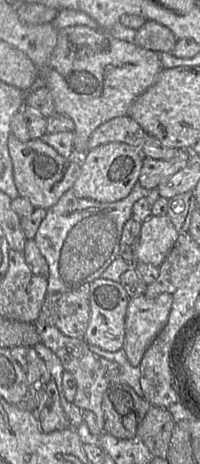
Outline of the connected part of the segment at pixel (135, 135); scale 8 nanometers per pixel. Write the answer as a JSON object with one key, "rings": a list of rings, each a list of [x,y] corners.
{"rings":[[[128,115],[116,117],[103,123],[92,133],[87,151],[111,142],[121,142],[141,149],[146,136],[143,128]]]}

